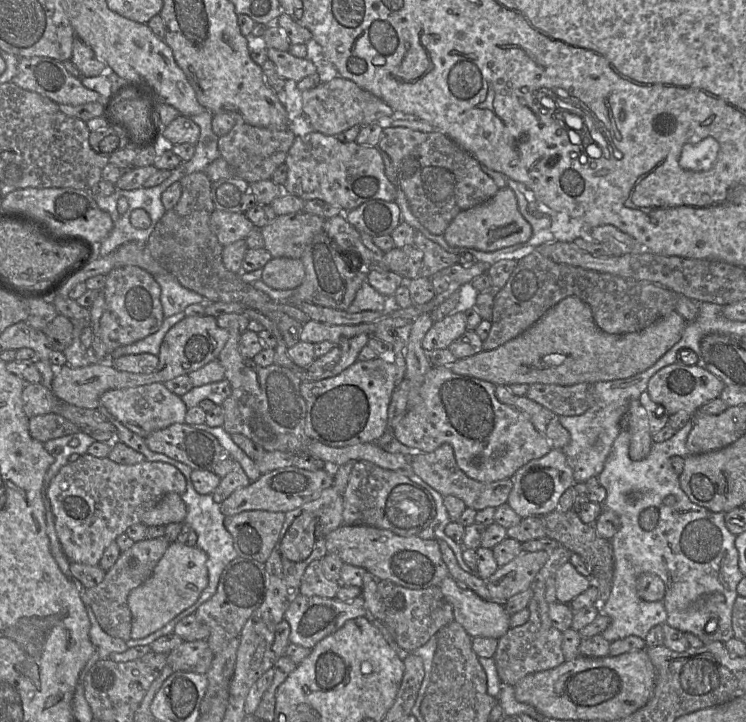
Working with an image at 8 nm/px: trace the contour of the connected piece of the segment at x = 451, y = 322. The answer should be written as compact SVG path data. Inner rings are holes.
M454 312L433 323L422 341L422 347L426 352L446 349L466 330L465 314Z

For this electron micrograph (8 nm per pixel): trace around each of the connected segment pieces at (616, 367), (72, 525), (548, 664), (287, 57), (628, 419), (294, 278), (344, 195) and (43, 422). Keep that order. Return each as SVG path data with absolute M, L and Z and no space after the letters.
M568 296L519 336L493 350L459 359L449 369L458 375L504 386L535 383L569 386L624 379L654 365L681 339L686 324L673 310L640 331L608 334L596 325L587 303L577 296Z
M85 453L83 455L72 454L69 458L69 463L64 465L58 473L54 476L54 478L50 481L46 488L46 499L49 503L49 507L54 516L54 525L57 537L60 541L62 549L67 557L67 559L73 563L82 563L86 565L96 566L99 565L99 562L103 556L103 553L107 549L107 547L116 540L118 536L124 534L128 527L134 524L141 523L142 516L154 508L158 502L168 493L174 492L182 495L186 490L186 478L185 476L173 465L163 463L163 462L153 462L145 460L143 462L134 464L134 465L123 465L116 463L110 460L108 457L106 458L97 458L89 453Z
M558 546L549 553L549 558L539 570L531 583L532 598L527 606L528 621L514 628L510 628L498 639L496 653L493 659L496 662L498 675L502 683L514 686L518 681L529 674L555 668L565 662L562 652L562 632L556 629L548 615L548 603L545 600L546 581L555 577L557 570L569 562L573 552L563 546Z
M266 47L267 57L276 68L278 76L284 80L299 82L307 76L318 73L319 62L315 58L298 58L288 51Z
M639 400L631 401L626 414L620 421L620 427L627 429L630 433L630 459L639 461L647 457L654 441L647 412Z
M272 258L262 268L261 280L275 290L290 290L301 285L304 274L301 259Z
M312 131L296 136L290 147L285 165L287 180L284 193L300 197L304 201L319 199L347 212L369 200L395 201L396 189L385 174L385 167L377 147L344 143L336 136Z
M49 413L29 418L29 432L32 438L45 443L82 430L66 418L56 413Z

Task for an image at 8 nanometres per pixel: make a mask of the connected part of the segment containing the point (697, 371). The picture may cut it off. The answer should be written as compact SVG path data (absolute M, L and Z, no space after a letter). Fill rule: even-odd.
M674 363L658 370L650 378L646 391L651 400L659 405L658 416L663 413L670 416L679 411L694 415L702 405L718 398L725 386L720 378L708 371L700 363L695 365Z

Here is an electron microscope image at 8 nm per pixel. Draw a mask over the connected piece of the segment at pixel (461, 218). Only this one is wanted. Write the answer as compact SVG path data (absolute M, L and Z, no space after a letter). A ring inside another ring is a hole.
M506 186L499 188L486 202L460 212L451 221L443 236L452 247L493 252L527 242L532 236L532 227L519 211L515 192Z

